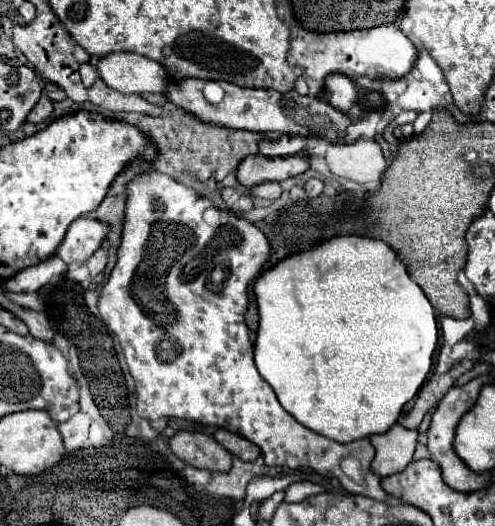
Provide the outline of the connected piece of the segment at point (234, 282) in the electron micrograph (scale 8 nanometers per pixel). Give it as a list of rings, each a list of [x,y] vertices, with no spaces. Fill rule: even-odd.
[[[148,171],[136,175],[128,183],[118,259],[100,291],[98,309],[122,345],[126,365],[136,383],[138,415],[144,419],[180,417],[204,425],[224,427],[256,443],[262,449],[266,465],[286,465],[290,469],[310,467],[320,475],[338,477],[342,487],[354,495],[386,501],[386,491],[380,487],[380,477],[370,471],[370,463],[374,459],[374,447],[370,441],[362,439],[342,445],[310,431],[282,409],[274,389],[270,389],[254,367],[252,343],[244,323],[244,313],[248,309],[246,291],[248,283],[260,273],[268,255],[268,239],[254,223],[236,217],[226,209],[214,207],[208,197],[174,181],[172,177],[158,171]],[[160,341],[172,341],[176,351],[158,351]],[[344,457],[360,459],[364,483],[358,485],[342,473],[340,461]]]

